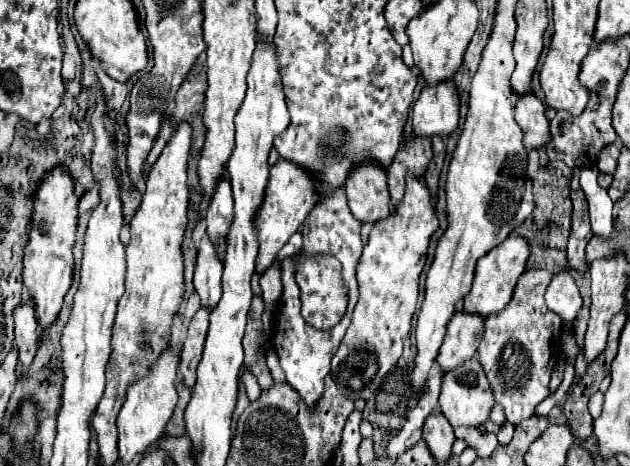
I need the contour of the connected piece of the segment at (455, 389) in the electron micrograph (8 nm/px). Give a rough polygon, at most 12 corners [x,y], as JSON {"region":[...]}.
{"region":[[476,359],[442,379],[440,411],[452,427],[478,427],[494,405]]}

